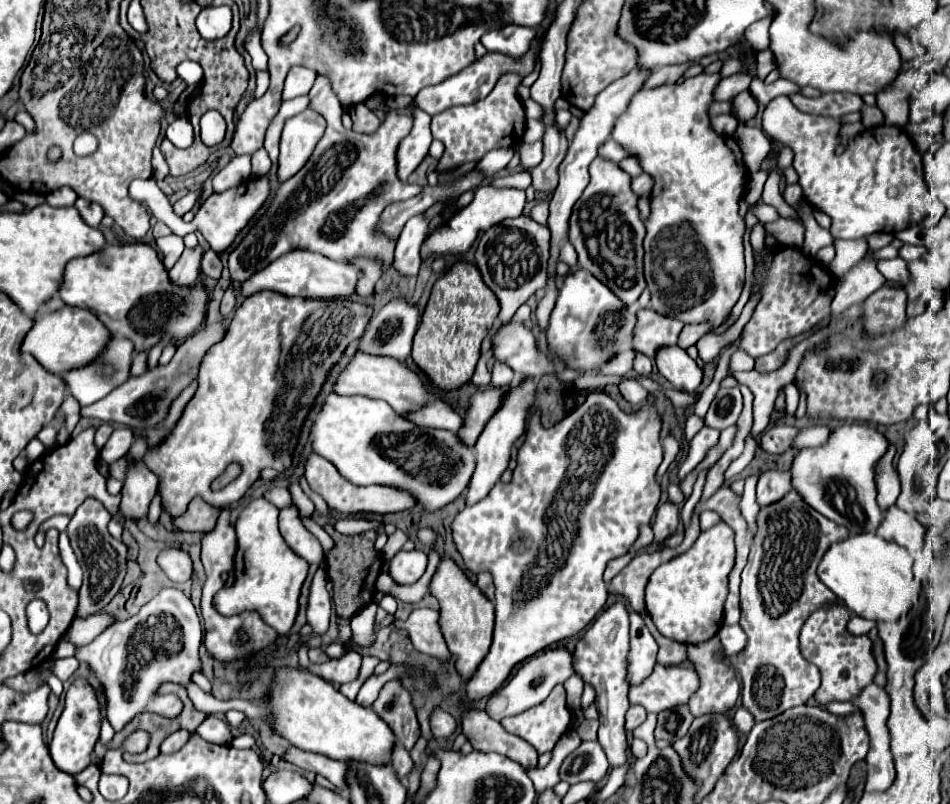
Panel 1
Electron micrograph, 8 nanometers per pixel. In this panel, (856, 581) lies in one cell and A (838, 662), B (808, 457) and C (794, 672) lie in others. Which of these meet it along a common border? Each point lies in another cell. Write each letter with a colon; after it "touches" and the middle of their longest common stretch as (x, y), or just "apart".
A: touches (846, 606)
B: touches (862, 533)
C: touches (818, 565)

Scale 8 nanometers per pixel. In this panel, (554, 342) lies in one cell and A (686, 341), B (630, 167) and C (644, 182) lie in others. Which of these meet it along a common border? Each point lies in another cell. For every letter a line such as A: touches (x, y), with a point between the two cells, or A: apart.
A: apart
B: apart
C: apart

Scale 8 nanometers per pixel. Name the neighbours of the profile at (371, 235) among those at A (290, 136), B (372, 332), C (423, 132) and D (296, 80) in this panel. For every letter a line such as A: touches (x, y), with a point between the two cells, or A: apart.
A: touches (315, 144)
B: apart
C: touches (398, 147)
D: touches (312, 85)

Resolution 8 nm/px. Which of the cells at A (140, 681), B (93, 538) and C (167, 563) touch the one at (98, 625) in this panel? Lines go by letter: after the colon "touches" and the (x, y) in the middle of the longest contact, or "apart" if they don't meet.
A: touches (97, 636)
B: touches (85, 618)
C: apart

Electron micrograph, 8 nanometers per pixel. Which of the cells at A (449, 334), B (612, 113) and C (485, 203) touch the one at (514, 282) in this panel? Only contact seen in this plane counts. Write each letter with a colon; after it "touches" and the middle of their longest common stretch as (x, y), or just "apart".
A: touches (496, 298)
B: touches (549, 254)
C: touches (501, 222)

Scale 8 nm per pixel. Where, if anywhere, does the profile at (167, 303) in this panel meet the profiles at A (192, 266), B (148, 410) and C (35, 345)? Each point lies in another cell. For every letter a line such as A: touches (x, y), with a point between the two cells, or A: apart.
A: touches (177, 284)
B: touches (191, 334)
C: touches (92, 314)

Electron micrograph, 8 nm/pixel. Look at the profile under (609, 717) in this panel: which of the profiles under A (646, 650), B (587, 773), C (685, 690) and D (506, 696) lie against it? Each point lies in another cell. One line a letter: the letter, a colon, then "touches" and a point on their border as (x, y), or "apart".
A: touches (627, 650)
B: touches (604, 752)
C: touches (627, 695)
D: touches (573, 662)

